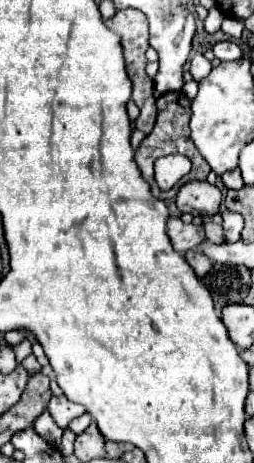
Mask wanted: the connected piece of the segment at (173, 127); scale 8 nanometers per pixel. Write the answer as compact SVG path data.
M170 92L170 94L160 96L160 98L158 98L158 120L156 120L156 126L154 126L152 134L148 134L148 136L142 140L142 144L140 144L138 152L136 152L136 164L138 164L138 168L140 168L140 174L142 174L142 178L150 184L150 190L152 190L154 198L158 198L158 200L172 200L172 198L176 196L178 188L180 188L180 186L176 184L170 192L162 192L162 190L156 186L156 182L154 182L154 162L156 162L160 156L168 156L168 154L176 154L176 152L188 156L190 162L192 162L192 170L190 170L190 174L186 176L188 182L190 182L190 180L204 180L204 178L208 176L208 172L210 172L208 162L198 154L194 142L190 140L190 134L188 134L188 132L190 132L190 130L188 130L188 120L190 120L190 100L188 100L188 96L186 96L184 92Z

